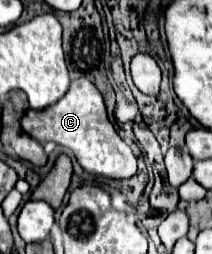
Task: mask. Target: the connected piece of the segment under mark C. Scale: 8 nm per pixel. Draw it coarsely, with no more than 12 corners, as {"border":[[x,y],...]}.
{"border":[[87,78],[21,128],[89,174],[131,178],[137,158]]}

